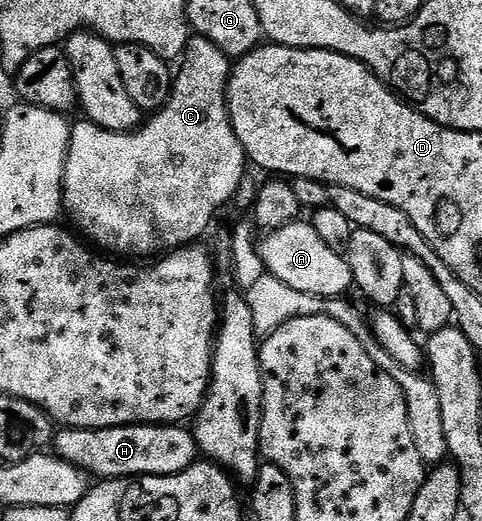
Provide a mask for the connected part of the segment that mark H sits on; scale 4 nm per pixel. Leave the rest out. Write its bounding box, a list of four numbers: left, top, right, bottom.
[52,424,200,480]

